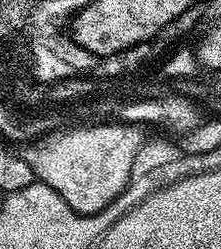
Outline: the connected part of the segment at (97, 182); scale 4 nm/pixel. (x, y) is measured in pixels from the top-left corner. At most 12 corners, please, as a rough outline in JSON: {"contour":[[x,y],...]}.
{"contour":[[139,124],[53,131],[23,150],[76,213],[131,179]]}

